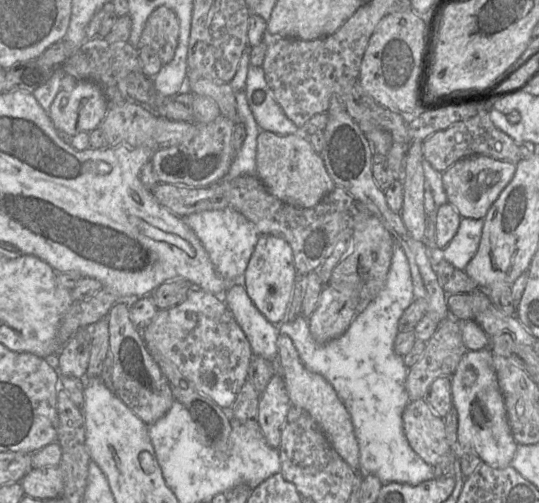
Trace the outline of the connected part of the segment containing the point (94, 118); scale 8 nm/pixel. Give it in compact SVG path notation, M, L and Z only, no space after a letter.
M78 80L70 91L61 89L48 114L61 134L74 136L100 126L109 103L99 85L91 80Z

